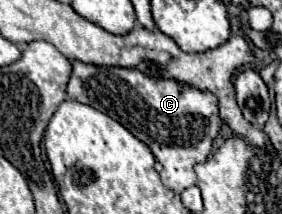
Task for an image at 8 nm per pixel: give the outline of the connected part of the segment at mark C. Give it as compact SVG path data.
M74 62L72 76L68 80L68 98L108 114L128 128L140 142L144 142L162 164L162 184L176 194L196 184L194 164L206 162L212 152L212 142L222 126L214 94L192 84L166 78L162 72L160 76L154 76L144 74L138 68Z

